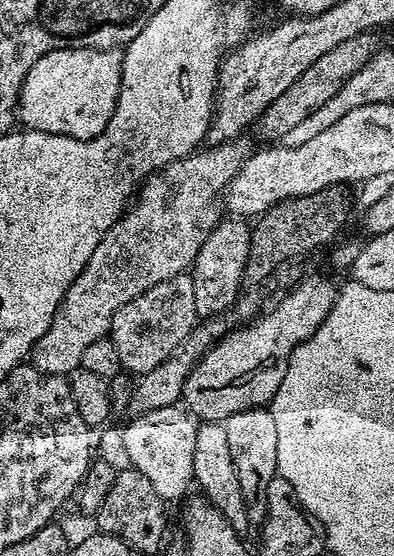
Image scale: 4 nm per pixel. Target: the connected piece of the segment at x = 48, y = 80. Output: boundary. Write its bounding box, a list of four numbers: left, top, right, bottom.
[18,47,123,139]

